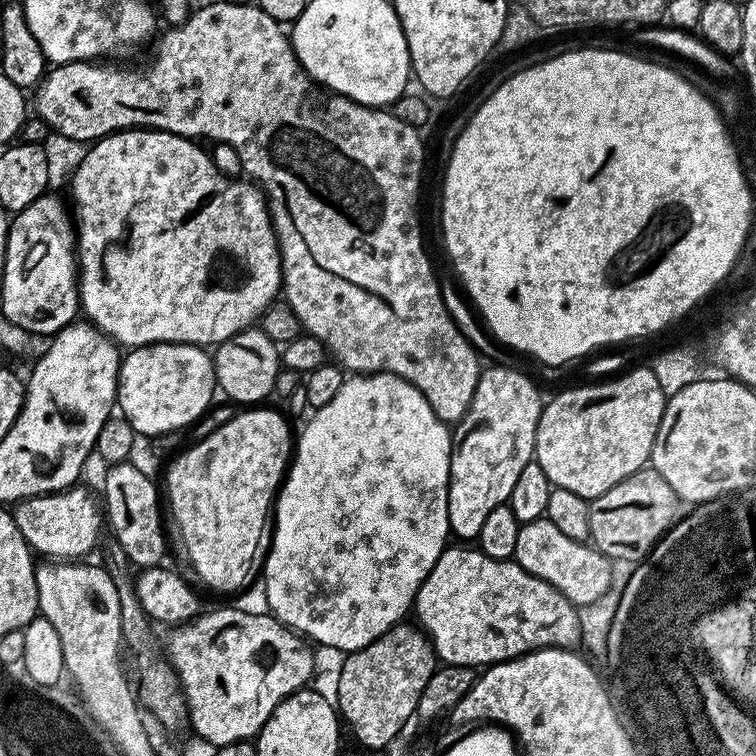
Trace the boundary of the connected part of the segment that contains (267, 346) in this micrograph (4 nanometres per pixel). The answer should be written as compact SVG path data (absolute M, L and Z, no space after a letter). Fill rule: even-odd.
M259 327L247 328L226 342L215 345L212 365L216 371L216 387L225 392L227 399L236 406L256 406L275 390L275 379L282 369L282 352L276 341L261 332Z

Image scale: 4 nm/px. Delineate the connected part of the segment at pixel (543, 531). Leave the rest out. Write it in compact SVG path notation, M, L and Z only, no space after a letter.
M546 518L520 525L514 559L530 574L542 578L551 588L557 588L571 604L577 606L598 603L612 588L613 561L591 543L562 534L562 530Z

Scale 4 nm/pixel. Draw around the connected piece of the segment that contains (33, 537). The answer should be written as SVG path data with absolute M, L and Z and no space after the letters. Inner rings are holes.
M80 487L65 488L51 496L35 496L15 505L16 525L33 553L41 552L41 557L56 562L76 562L87 557L87 552L97 551L102 539L102 504Z

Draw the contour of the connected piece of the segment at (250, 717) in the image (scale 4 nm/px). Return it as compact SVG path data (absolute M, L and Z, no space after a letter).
M216 608L207 612L171 629L166 660L176 672L183 697L188 703L190 728L196 731L199 739L217 746L251 741L259 736L262 726L277 706L307 685L304 683L311 678L316 660L308 649L309 641L291 628L285 628L271 614L243 612L240 608Z

